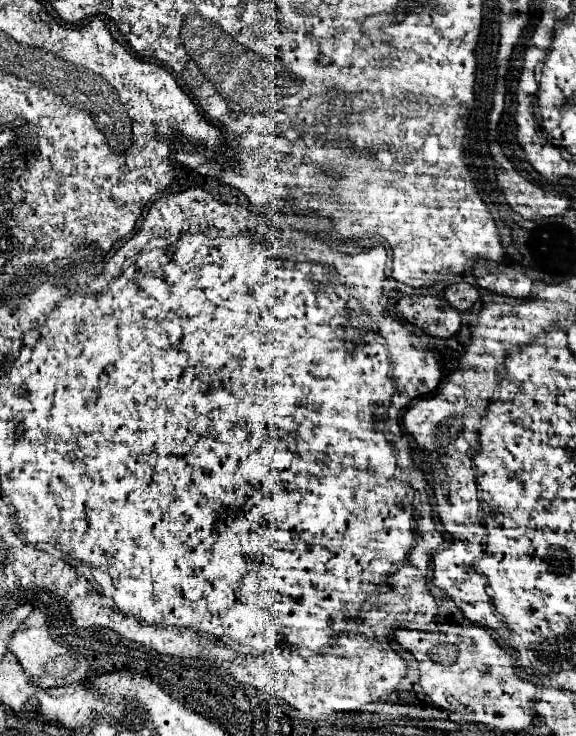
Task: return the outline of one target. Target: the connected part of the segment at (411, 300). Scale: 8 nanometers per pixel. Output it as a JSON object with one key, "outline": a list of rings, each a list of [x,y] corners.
{"outline":[[[405,296],[397,302],[395,310],[425,334],[437,338],[451,338],[461,328],[459,312],[441,296]]]}

